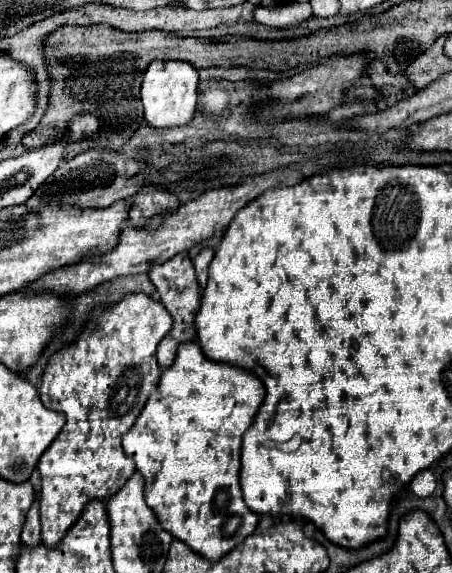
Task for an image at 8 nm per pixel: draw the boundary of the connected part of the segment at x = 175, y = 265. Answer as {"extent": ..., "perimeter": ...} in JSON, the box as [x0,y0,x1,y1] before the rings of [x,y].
{"extent":[150,255,200,369],"perimeter":[[[176,255],[172,259],[168,259],[166,263],[162,265],[154,265],[150,269],[150,281],[154,283],[154,287],[158,289],[160,293],[160,301],[164,303],[164,307],[170,311],[172,319],[174,319],[174,327],[172,331],[162,339],[162,343],[158,345],[158,365],[162,369],[170,367],[172,361],[174,361],[174,355],[176,355],[176,347],[180,343],[186,343],[186,341],[192,341],[196,337],[196,329],[194,329],[194,315],[200,307],[200,291],[198,291],[198,281],[196,281],[196,275],[194,275],[194,265],[192,265],[192,259],[188,257],[182,257],[182,255]]]}

